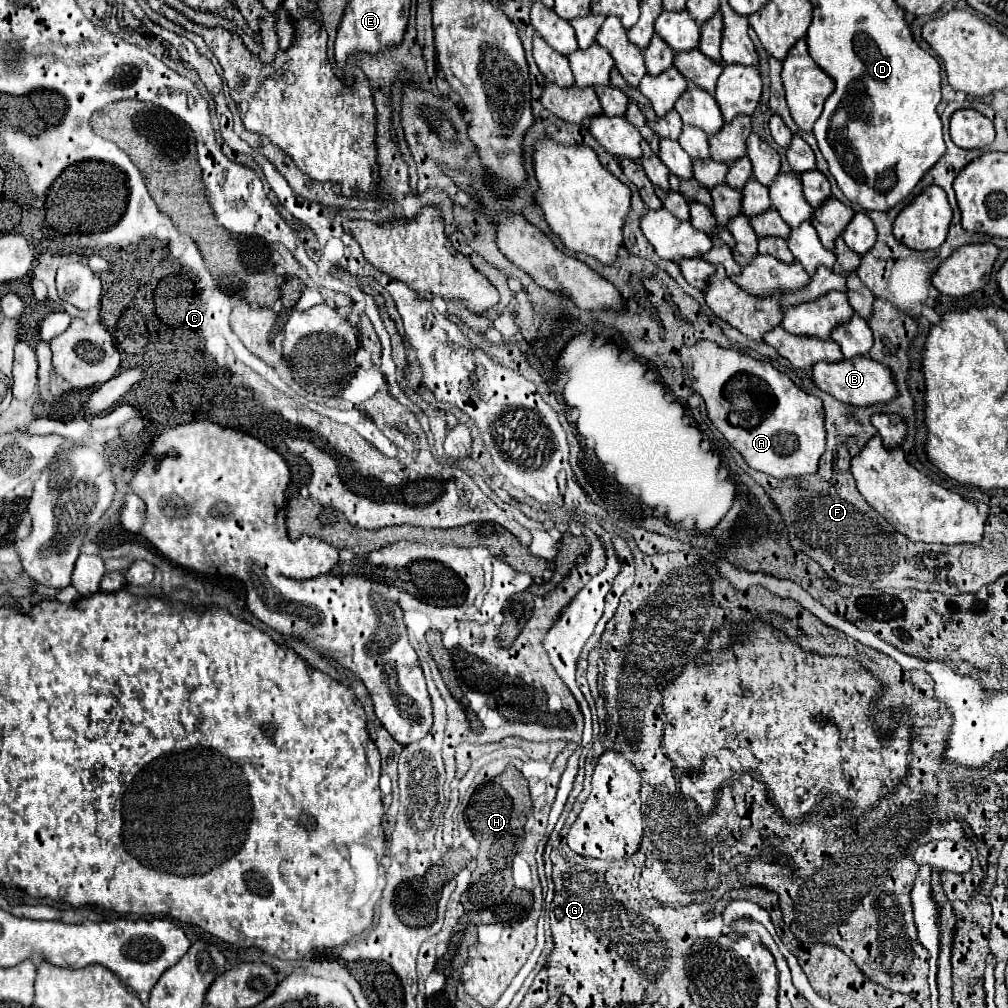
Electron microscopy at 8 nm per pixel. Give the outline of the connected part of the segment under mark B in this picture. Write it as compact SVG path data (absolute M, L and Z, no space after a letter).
M861 355L861 359L843 359L841 363L815 363L811 367L813 383L849 405L873 405L873 403L889 403L897 397L897 387L889 367Z

